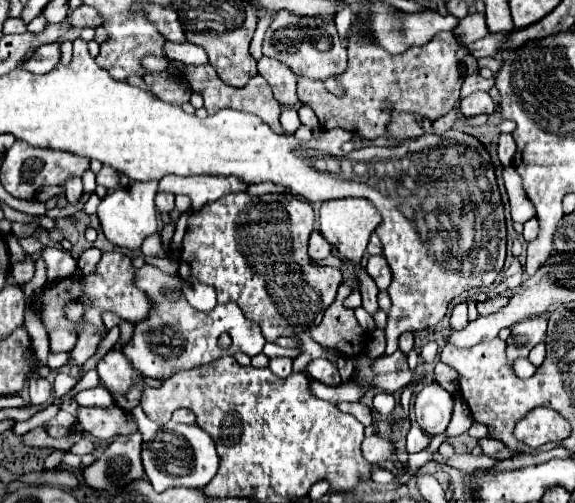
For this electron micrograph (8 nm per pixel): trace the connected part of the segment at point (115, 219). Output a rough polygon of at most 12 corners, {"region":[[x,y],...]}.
{"region":[[157,181],[111,191],[97,209],[103,235],[139,249],[157,231]]}

